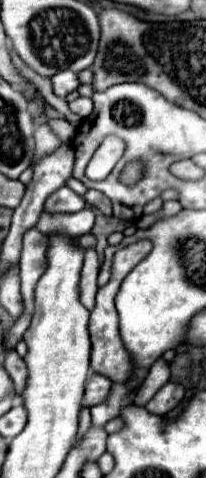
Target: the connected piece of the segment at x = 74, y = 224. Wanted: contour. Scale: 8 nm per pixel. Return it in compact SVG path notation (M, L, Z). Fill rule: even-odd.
M85 207L77 213L41 213L37 229L41 233L67 233L71 237L81 237L91 231L95 223L95 213L91 207Z

